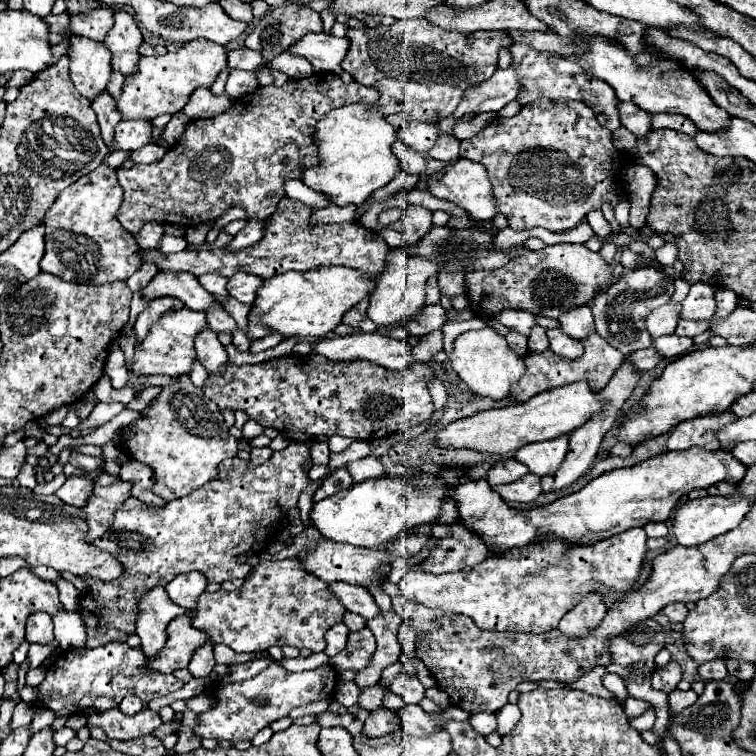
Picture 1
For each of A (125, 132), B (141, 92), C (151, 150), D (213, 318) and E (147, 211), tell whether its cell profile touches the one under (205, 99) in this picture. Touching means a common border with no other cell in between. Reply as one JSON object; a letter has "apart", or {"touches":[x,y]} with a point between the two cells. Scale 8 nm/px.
{"A":"apart","B":{"touches":[192,92]},"C":"apart","D":"apart","E":{"touches":[215,115]}}

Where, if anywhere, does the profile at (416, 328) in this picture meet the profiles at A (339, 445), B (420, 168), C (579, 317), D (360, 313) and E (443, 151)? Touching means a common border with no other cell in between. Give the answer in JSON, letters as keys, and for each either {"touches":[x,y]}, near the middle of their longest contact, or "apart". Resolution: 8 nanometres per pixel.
{"A":"apart","B":"apart","C":"apart","D":"apart","E":"apart"}

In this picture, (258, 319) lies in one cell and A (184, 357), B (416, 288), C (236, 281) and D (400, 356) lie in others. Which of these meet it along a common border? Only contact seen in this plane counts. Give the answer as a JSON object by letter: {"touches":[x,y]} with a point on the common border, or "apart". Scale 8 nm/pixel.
{"A":"apart","B":{"touches":[375,285]},"C":{"touches":[256,292]},"D":{"touches":[320,337]}}

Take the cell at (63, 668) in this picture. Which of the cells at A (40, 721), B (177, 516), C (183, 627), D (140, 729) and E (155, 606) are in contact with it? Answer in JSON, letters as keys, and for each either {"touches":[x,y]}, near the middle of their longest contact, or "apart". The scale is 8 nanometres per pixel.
{"A":{"touches":[49,708]},"B":{"touches":[106,643]},"C":{"touches":[160,672]},"D":{"touches":[101,711]},"E":{"touches":[143,652]}}

